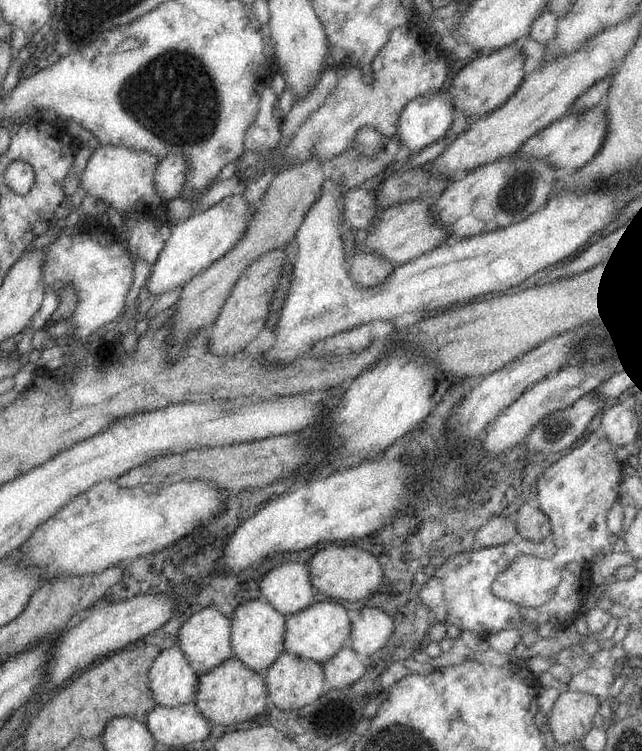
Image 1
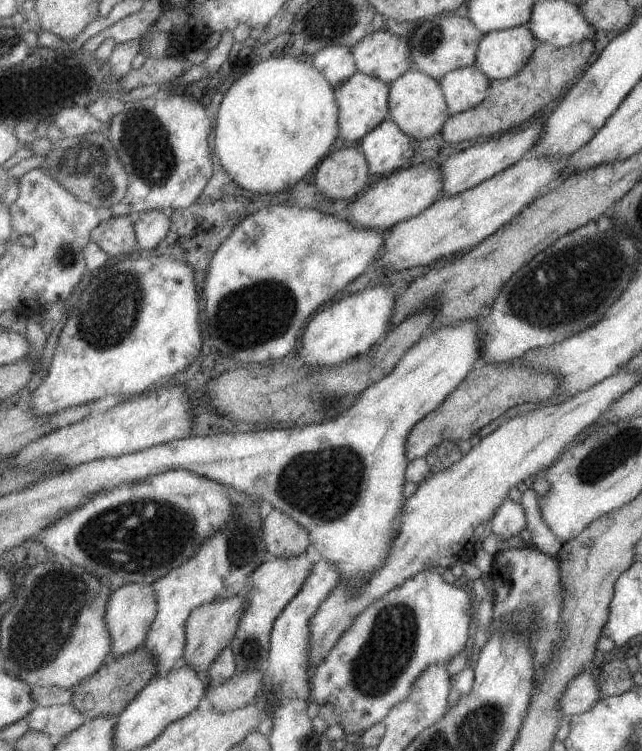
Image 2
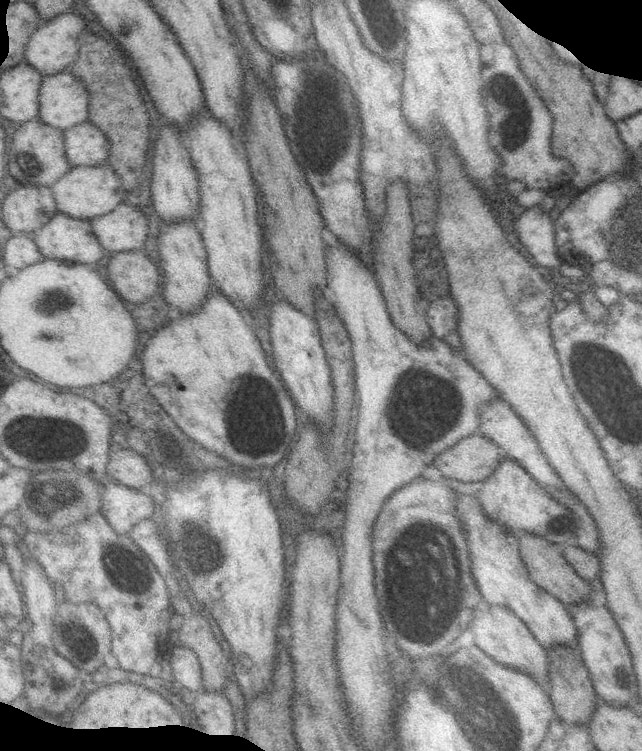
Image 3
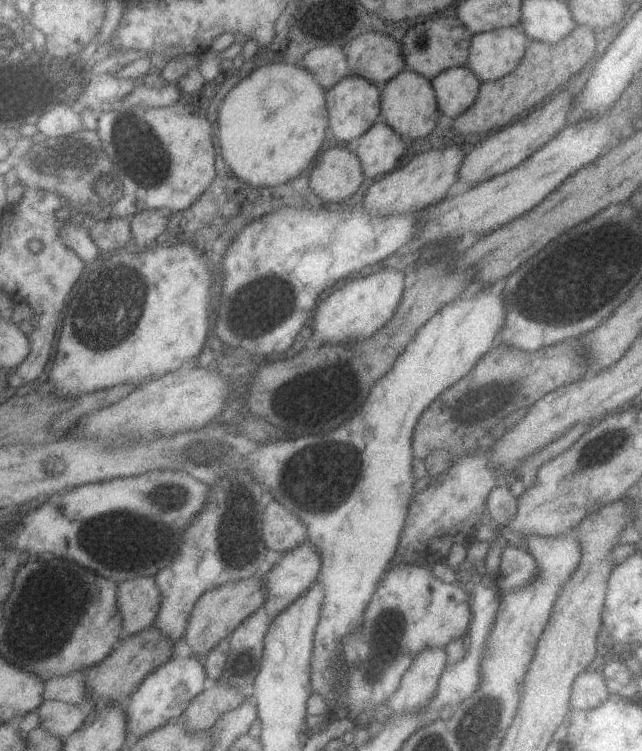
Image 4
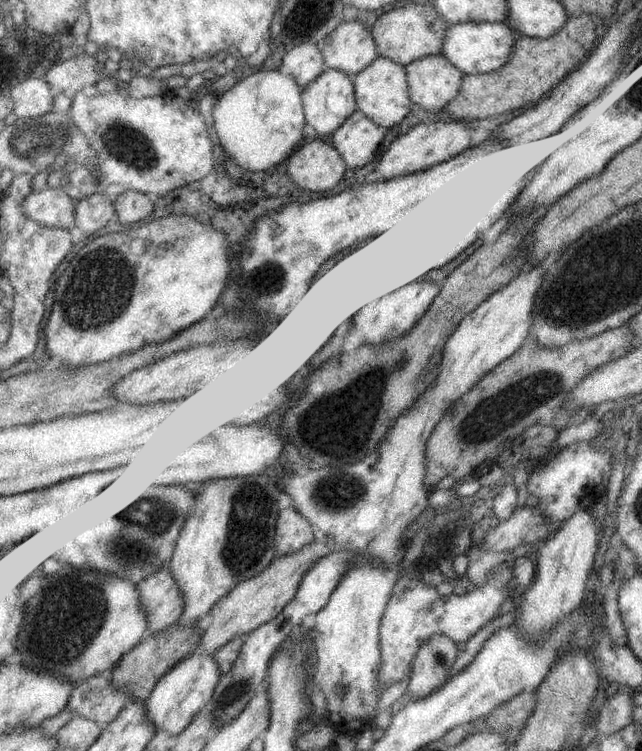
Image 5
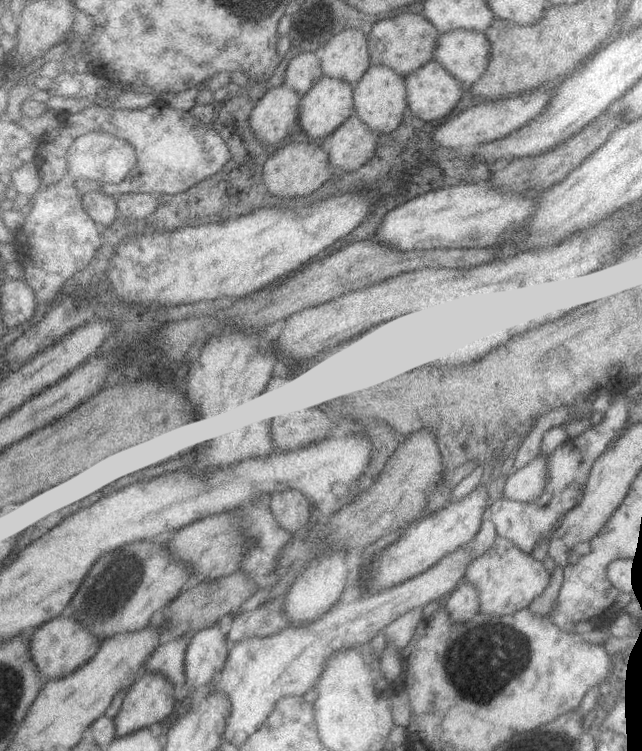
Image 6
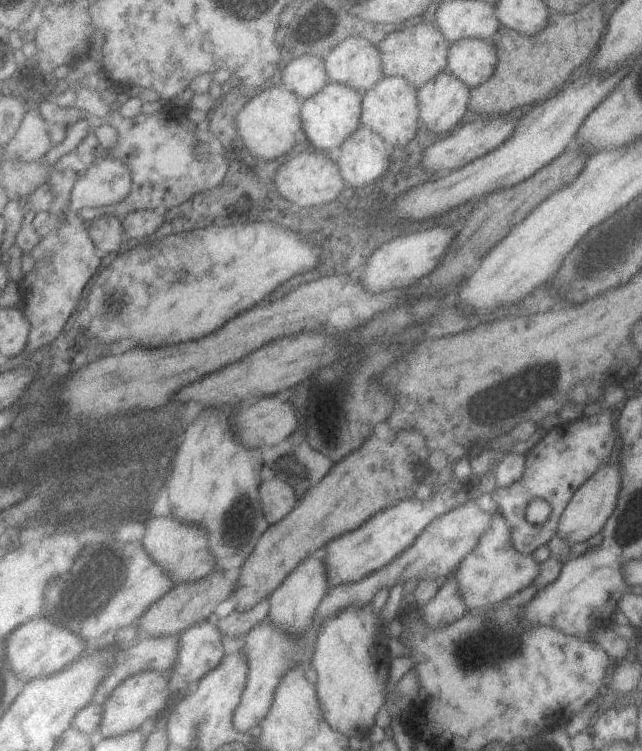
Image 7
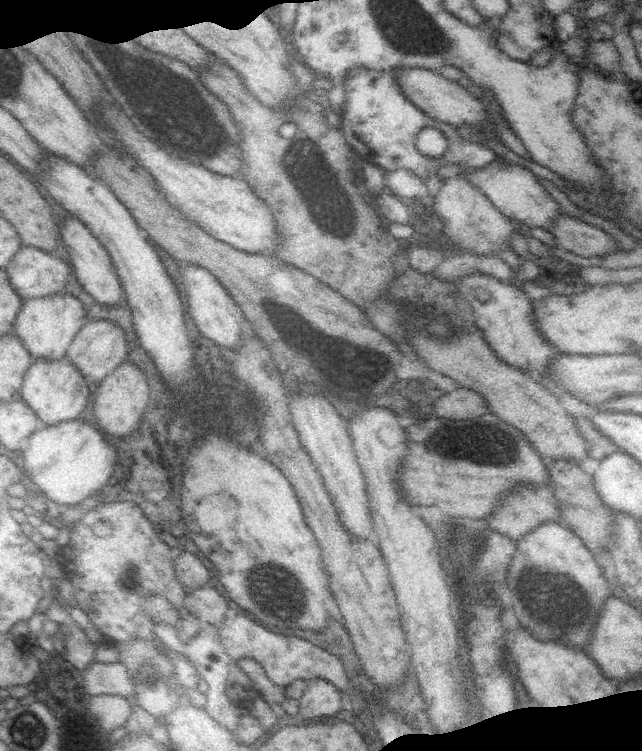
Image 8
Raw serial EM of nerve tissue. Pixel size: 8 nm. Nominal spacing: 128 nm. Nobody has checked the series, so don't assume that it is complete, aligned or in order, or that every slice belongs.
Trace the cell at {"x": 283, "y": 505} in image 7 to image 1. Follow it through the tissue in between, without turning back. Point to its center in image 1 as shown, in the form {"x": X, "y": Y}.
{"x": 366, "y": 269}

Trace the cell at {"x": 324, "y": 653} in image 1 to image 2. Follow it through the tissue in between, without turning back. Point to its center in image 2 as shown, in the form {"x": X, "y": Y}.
{"x": 365, "y": 101}

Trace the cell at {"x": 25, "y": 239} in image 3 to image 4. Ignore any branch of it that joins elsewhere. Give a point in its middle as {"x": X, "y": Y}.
{"x": 330, "y": 65}

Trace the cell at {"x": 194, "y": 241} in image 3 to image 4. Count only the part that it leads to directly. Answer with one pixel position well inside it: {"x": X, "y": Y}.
{"x": 425, "y": 181}

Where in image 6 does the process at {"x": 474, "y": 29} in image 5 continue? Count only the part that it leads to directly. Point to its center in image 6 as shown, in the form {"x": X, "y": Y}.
{"x": 465, "y": 53}

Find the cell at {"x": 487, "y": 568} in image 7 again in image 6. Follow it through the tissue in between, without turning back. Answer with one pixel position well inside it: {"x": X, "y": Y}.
{"x": 508, "y": 581}

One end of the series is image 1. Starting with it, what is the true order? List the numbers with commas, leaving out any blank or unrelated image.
1, 6, 7, 8, 5, 4, 2, 3

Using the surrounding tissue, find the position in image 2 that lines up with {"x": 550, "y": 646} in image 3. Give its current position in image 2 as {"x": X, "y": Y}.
{"x": 134, "y": 670}

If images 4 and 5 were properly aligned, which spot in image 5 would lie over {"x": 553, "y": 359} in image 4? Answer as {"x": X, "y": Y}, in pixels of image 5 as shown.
{"x": 561, "y": 367}

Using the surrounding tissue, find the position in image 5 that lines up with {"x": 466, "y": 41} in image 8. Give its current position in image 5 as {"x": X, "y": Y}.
{"x": 640, "y": 566}

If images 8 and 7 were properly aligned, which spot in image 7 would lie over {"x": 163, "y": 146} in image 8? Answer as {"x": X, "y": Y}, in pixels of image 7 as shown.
{"x": 566, "y": 240}

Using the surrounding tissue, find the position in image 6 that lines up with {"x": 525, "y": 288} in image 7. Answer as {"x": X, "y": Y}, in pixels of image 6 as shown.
{"x": 516, "y": 273}

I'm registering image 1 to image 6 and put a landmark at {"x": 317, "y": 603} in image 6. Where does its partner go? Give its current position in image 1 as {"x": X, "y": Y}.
{"x": 335, "y": 168}

